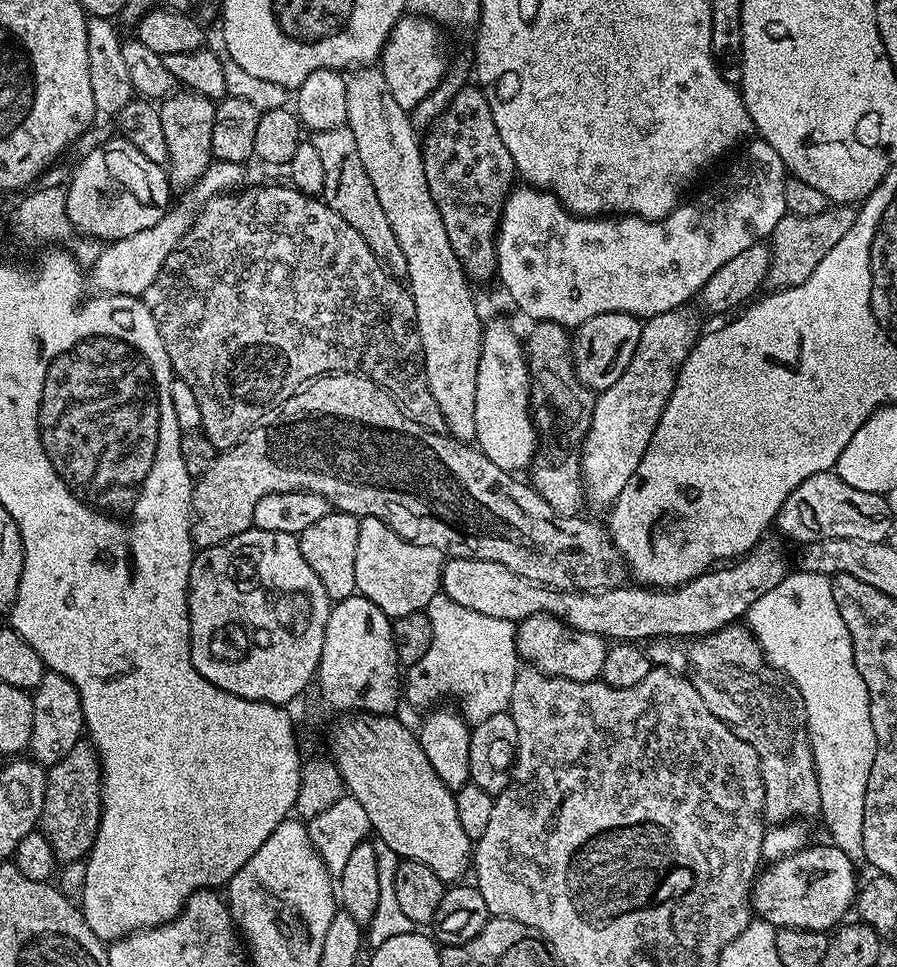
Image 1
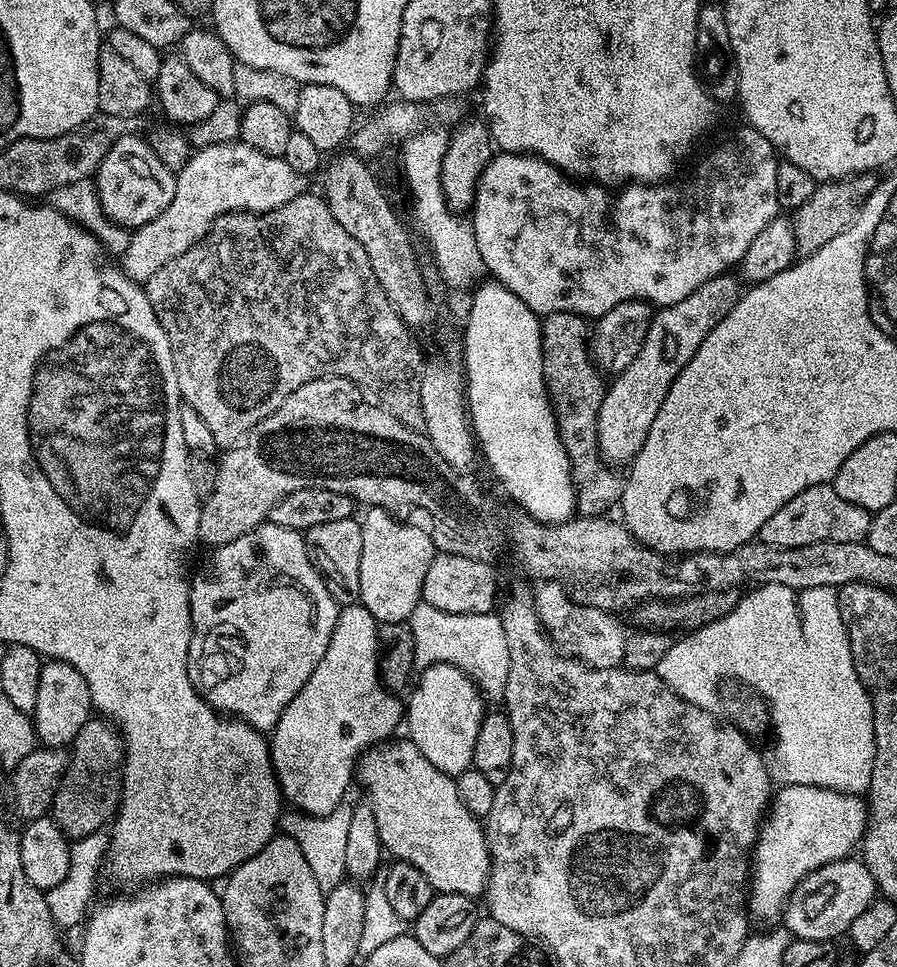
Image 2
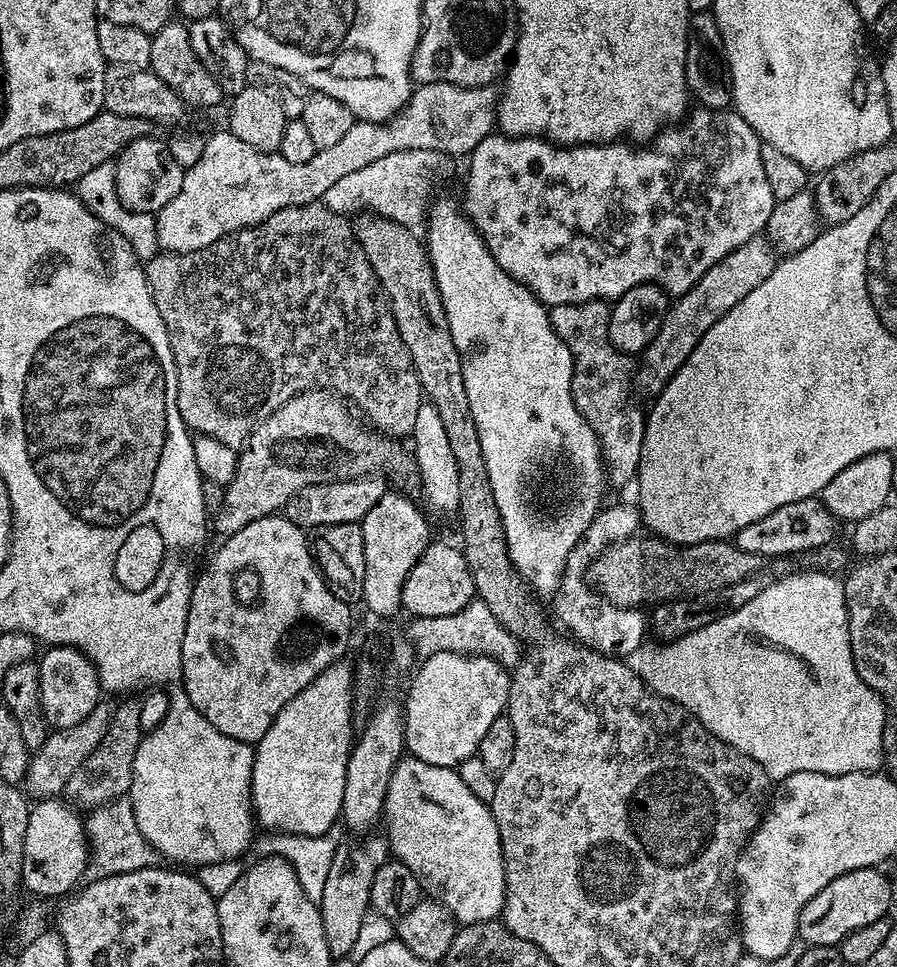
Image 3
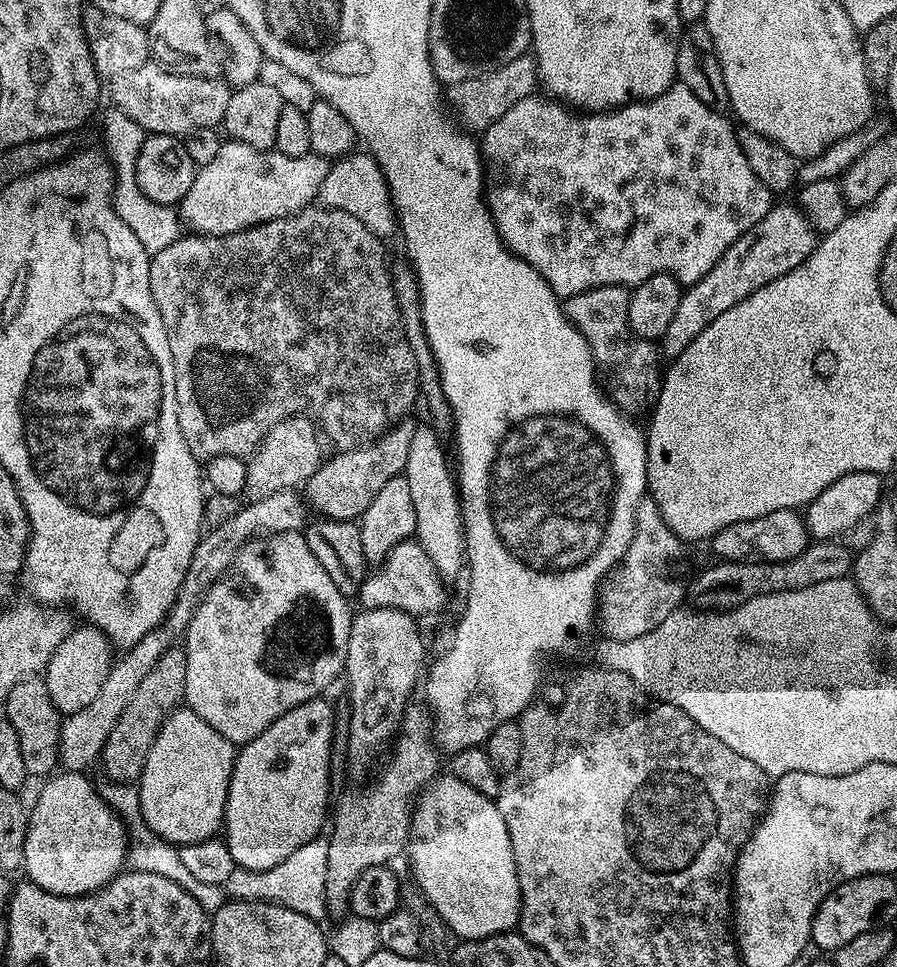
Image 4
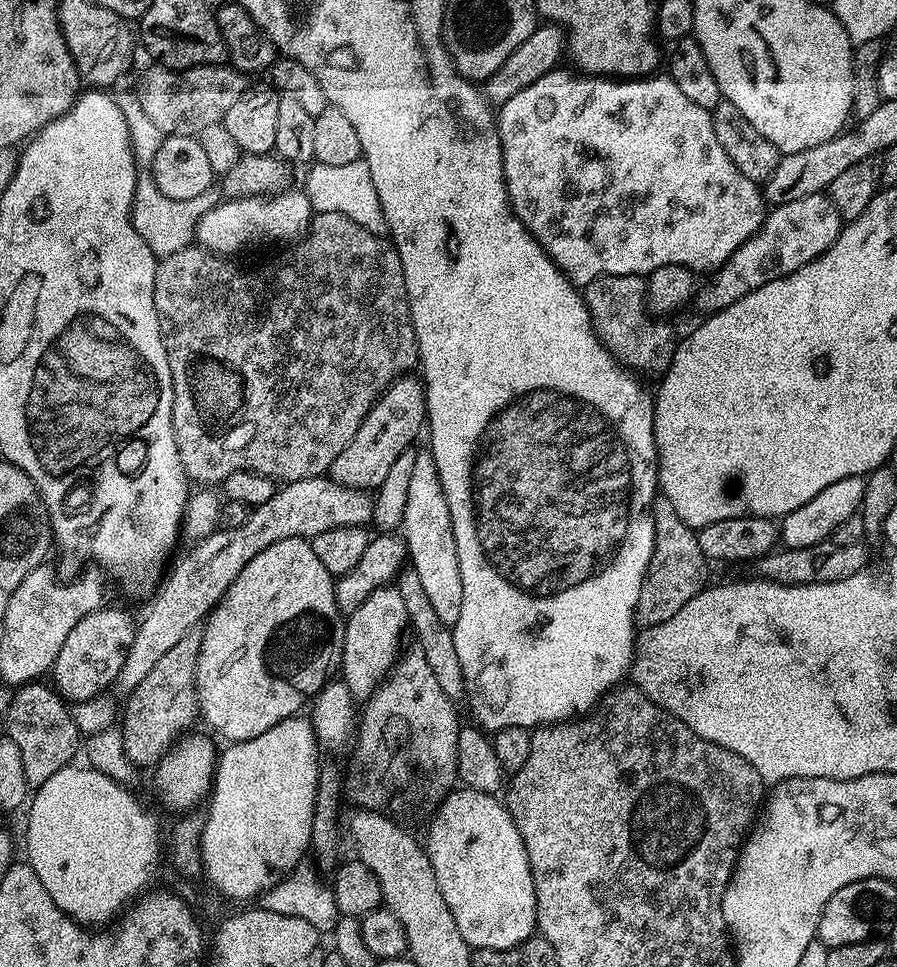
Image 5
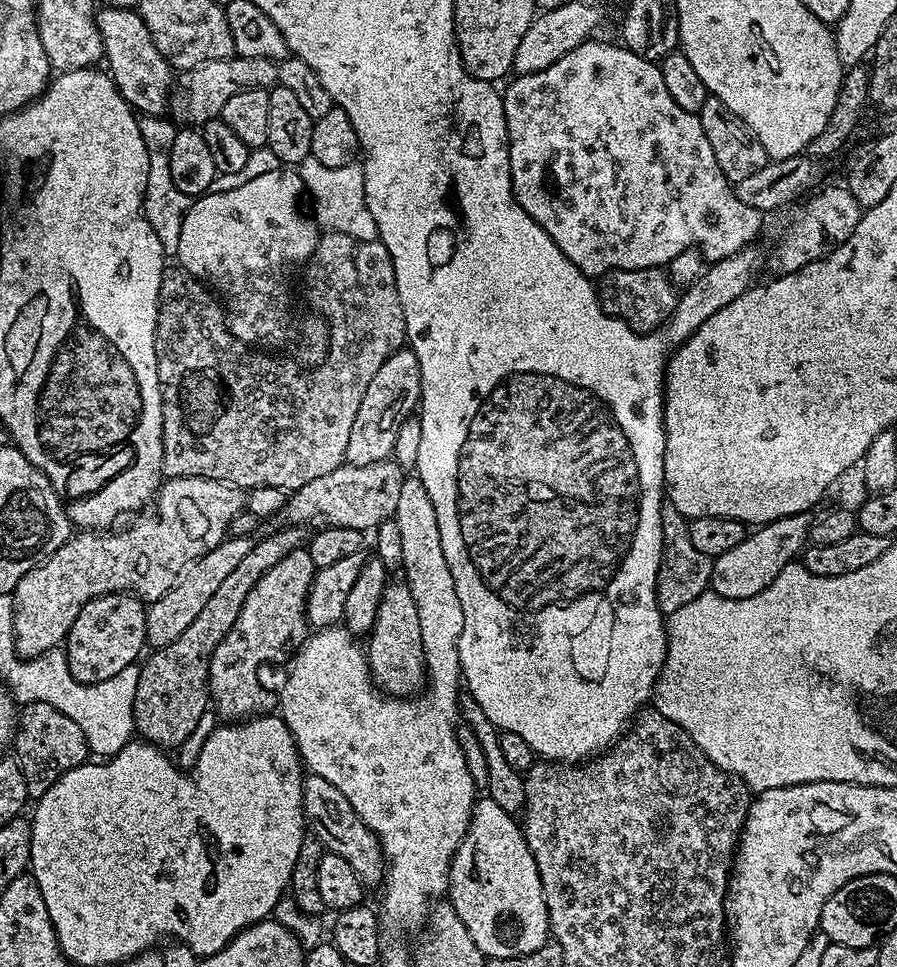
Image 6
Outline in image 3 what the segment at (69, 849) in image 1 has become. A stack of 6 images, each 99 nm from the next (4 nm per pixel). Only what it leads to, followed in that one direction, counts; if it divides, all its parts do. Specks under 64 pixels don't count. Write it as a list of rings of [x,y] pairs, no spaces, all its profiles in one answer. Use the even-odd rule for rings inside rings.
[[[124,698],[112,710],[112,722],[108,726],[108,732],[102,738],[98,750],[70,774],[70,782],[64,787],[63,795],[67,797],[77,809],[91,810],[102,806],[106,802],[116,800],[120,796],[128,796],[132,791],[132,779],[134,778],[134,758],[138,754],[138,746],[142,739],[140,732],[140,708],[134,701]]]

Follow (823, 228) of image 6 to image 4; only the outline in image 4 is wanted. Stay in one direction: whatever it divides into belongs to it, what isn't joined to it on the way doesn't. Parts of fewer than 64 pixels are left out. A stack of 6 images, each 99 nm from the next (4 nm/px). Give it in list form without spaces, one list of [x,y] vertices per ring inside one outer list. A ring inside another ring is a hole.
[[[792,204],[773,206],[750,230],[746,230],[746,234],[742,234],[742,238],[729,246],[726,254],[710,266],[698,283],[681,295],[678,310],[674,310],[674,318],[662,341],[665,357],[680,356],[682,350],[686,350],[686,346],[718,318],[718,314],[726,314],[730,306],[738,306],[742,298],[750,298],[754,290],[762,290],[762,286],[774,282],[774,278],[782,278],[782,274],[790,274],[790,270],[802,266],[802,262],[810,258],[818,243],[818,233],[804,215],[804,209]]]

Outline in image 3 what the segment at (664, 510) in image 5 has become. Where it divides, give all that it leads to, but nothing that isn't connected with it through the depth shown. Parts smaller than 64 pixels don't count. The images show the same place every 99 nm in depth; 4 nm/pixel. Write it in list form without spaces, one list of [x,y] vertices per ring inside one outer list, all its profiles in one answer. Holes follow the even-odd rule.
[[[635,503],[616,504],[613,508],[601,507],[596,517],[592,519],[592,523],[583,529],[581,536],[584,537],[581,540],[579,537],[573,543],[568,561],[564,563],[564,574],[560,578],[560,587],[554,596],[556,616],[572,631],[569,632],[571,639],[583,644],[585,648],[593,648],[596,652],[603,652],[617,658],[626,658],[634,650],[638,650],[640,644],[645,643],[646,616],[640,613],[643,611],[639,607],[624,608],[620,604],[612,604],[611,601],[605,599],[590,587],[590,580],[586,573],[589,571],[593,557],[609,547],[613,539],[611,536],[615,532],[620,535],[617,537],[631,538],[637,535],[641,524],[640,510]]]

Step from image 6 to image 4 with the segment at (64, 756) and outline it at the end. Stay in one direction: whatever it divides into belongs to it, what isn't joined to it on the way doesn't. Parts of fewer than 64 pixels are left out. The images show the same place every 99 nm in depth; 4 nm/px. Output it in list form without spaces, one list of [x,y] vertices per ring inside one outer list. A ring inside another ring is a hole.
[[[31,676],[26,678],[26,682],[18,682],[18,686],[14,686],[14,690],[10,690],[10,694],[2,701],[4,708],[3,715],[6,717],[10,726],[14,726],[14,730],[18,730],[18,743],[22,746],[22,763],[26,766],[29,777],[48,778],[57,771],[60,763],[60,725],[62,717],[60,711],[54,706],[54,702],[50,702],[50,690],[46,690],[43,679],[40,676]]]

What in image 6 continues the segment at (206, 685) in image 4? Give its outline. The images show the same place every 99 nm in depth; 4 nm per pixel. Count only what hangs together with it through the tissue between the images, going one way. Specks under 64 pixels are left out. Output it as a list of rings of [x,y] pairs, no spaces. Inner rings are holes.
[[[296,549],[282,558],[278,566],[270,566],[242,602],[238,622],[222,638],[210,658],[208,690],[214,708],[224,718],[251,718],[271,713],[277,707],[275,691],[267,692],[260,685],[260,667],[274,662],[284,663],[296,654],[310,634],[305,614],[309,587],[315,576],[313,559],[307,549]]]

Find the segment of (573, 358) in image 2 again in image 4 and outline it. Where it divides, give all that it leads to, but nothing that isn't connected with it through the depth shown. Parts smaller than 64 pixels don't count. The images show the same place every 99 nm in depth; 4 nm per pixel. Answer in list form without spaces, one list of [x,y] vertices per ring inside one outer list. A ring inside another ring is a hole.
[[[607,284],[574,294],[563,301],[566,318],[586,338],[598,383],[605,396],[621,413],[647,413],[660,397],[662,383],[662,352],[653,341],[640,340],[628,325],[628,298],[625,285]]]

